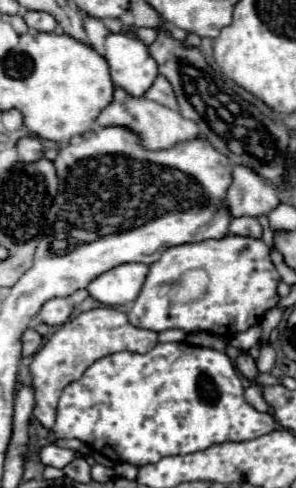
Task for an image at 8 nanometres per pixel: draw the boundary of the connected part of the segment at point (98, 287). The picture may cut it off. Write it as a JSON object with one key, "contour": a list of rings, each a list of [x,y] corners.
{"contour":[[[126,263],[118,265],[88,285],[88,293],[102,305],[124,305],[138,297],[146,279],[148,265]]]}

